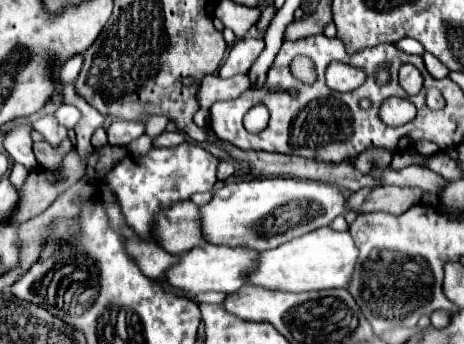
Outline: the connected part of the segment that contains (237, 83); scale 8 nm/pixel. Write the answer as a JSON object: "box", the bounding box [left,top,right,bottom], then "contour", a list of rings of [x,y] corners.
{"box":[199,74,249,107],"contour":[[[209,74],[199,87],[199,103],[201,107],[211,107],[217,101],[237,99],[247,89],[249,89],[247,75],[235,75],[231,79],[221,79],[219,75]]]}

